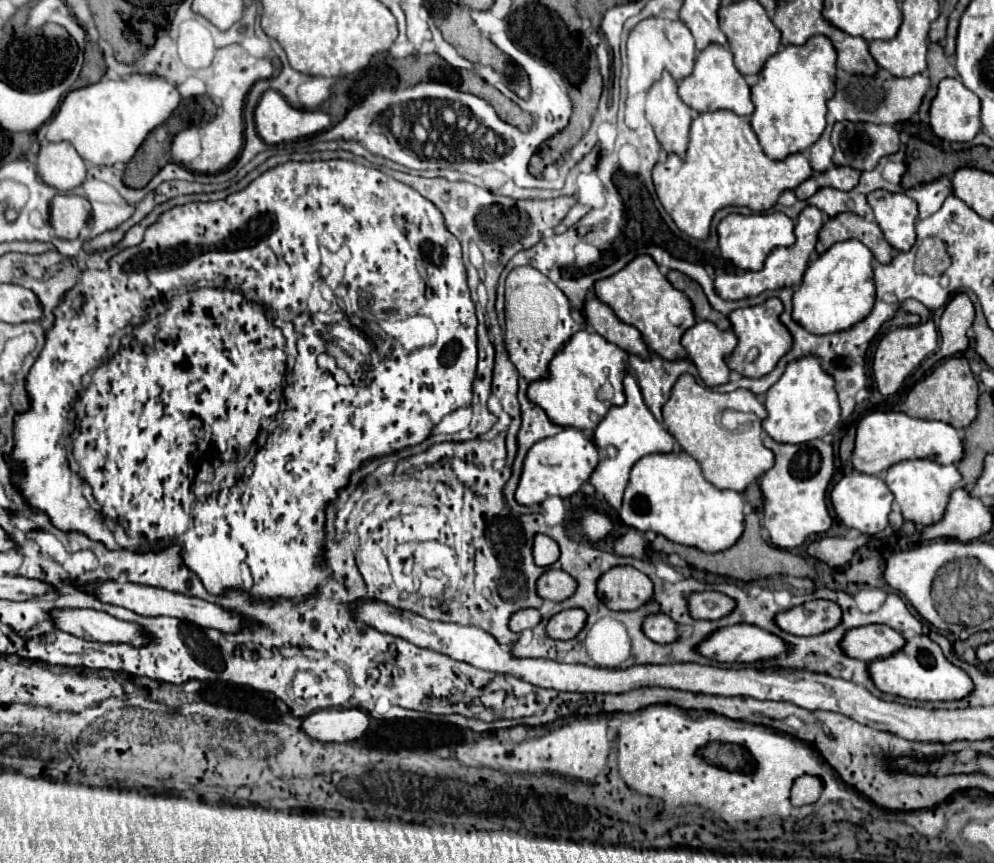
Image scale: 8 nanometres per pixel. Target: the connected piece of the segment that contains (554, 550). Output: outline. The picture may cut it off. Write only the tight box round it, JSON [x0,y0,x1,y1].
[534,534,560,566]

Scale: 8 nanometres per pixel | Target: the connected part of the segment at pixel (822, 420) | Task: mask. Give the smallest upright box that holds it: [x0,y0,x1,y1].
[762,356,840,442]

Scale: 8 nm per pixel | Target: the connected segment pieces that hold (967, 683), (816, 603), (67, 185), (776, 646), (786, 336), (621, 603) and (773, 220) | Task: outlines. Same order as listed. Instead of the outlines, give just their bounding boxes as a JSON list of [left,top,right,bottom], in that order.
[[870,636,974,702],[776,600,840,636],[36,142,86,192],[698,624,792,664],[728,298,792,378],[598,566,654,610],[718,212,796,272]]

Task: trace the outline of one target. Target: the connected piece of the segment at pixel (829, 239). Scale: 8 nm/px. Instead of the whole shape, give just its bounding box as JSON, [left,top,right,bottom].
[816,214,892,264]

